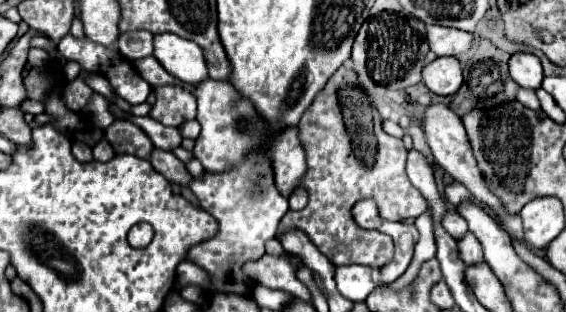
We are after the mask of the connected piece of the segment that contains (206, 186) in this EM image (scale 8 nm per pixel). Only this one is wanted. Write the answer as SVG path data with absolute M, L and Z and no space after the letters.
M252 153L232 171L206 173L202 179L194 179L190 189L204 209L218 221L218 233L216 237L194 245L188 251L188 259L210 273L210 291L236 291L240 295L250 295L254 281L244 277L242 263L264 255L264 243L276 235L276 229L288 211L288 199L274 187L270 161L264 153Z

